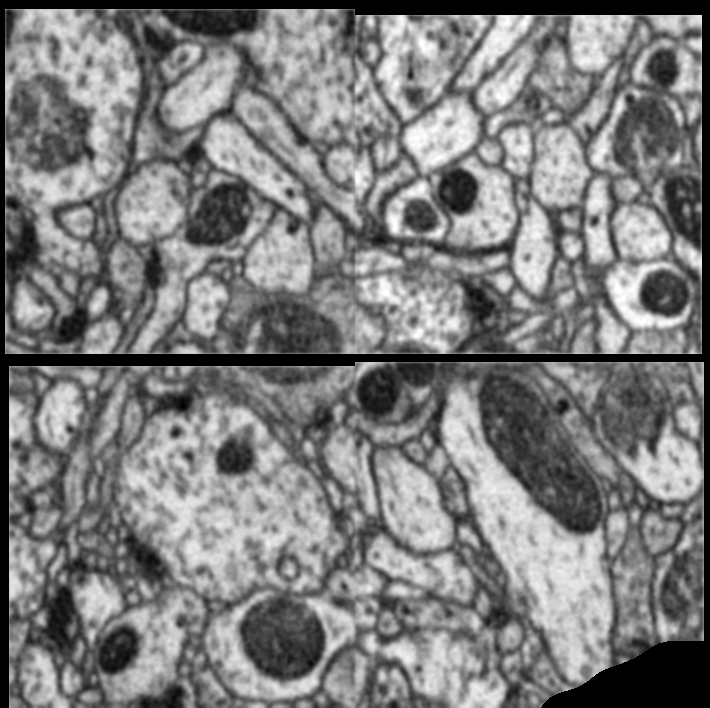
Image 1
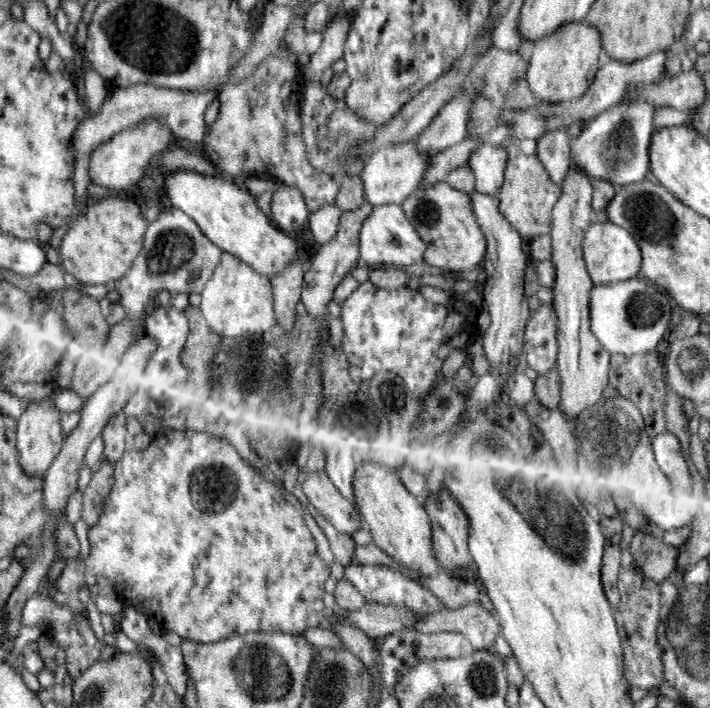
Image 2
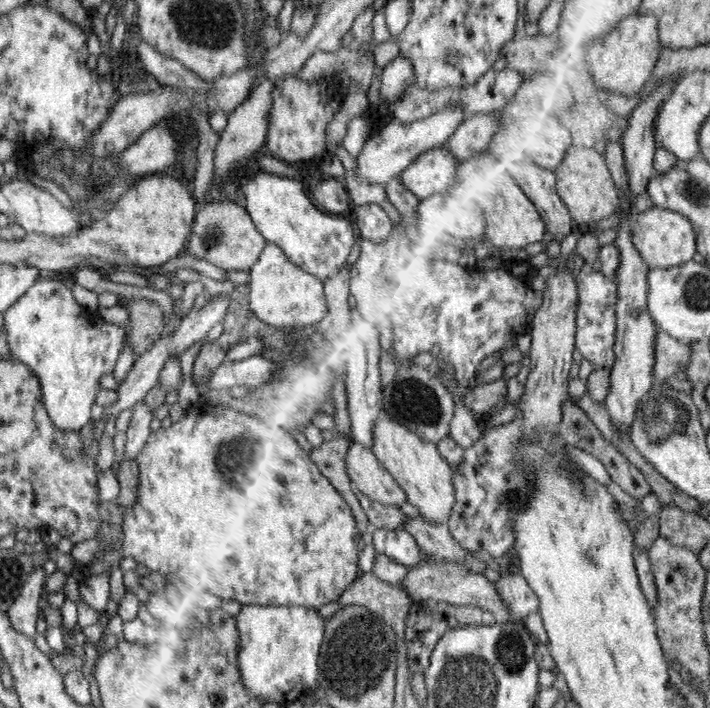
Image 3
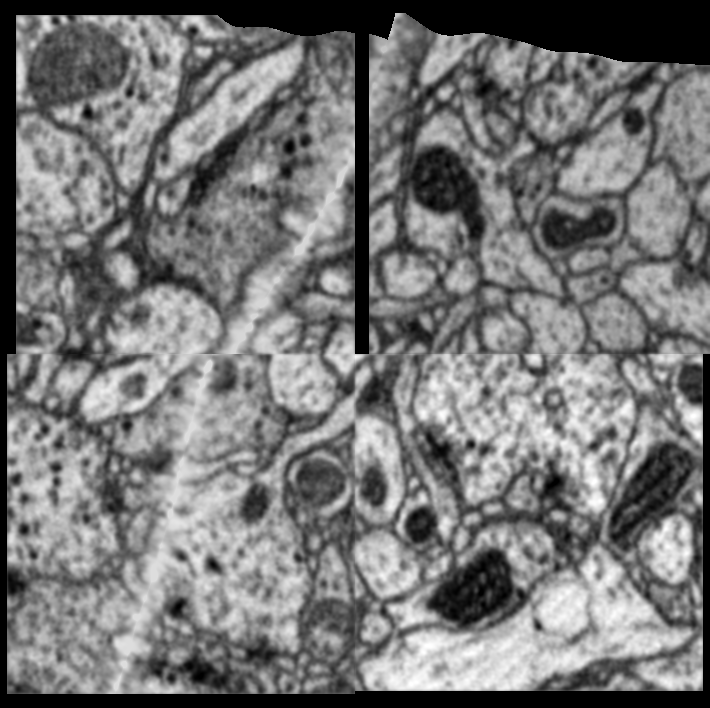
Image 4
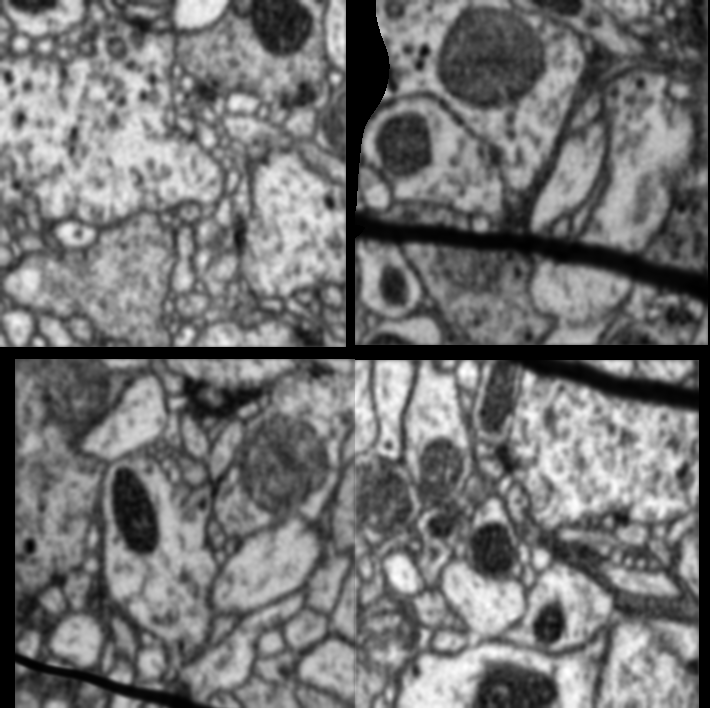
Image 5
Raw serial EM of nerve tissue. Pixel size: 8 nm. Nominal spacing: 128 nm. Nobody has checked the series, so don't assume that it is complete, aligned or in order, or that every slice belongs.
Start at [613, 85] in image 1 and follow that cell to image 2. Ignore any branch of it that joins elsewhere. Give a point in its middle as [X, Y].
[554, 147]

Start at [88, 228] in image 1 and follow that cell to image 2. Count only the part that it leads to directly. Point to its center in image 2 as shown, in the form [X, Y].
[27, 258]

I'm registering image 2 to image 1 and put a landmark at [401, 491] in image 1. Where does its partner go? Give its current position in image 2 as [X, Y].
[391, 528]

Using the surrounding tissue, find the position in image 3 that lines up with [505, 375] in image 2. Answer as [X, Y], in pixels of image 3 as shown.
[556, 354]

